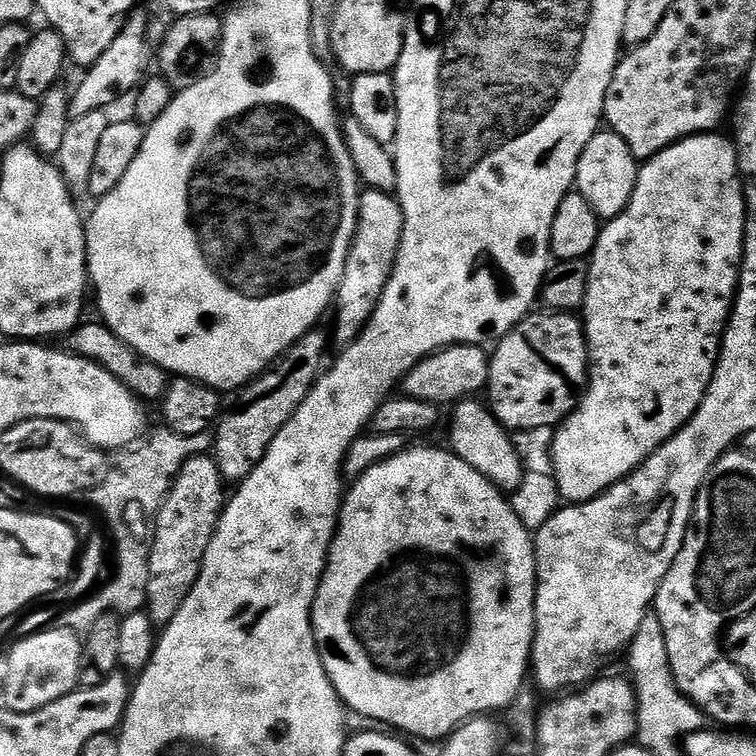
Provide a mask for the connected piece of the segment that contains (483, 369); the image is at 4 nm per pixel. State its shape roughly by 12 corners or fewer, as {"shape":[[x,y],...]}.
{"shape":[[478,344],[431,352],[403,395],[455,406],[483,393],[492,361]]}

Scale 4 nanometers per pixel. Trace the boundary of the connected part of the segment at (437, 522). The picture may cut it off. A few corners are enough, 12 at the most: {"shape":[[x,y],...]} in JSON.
{"shape":[[405,447],[340,505],[312,603],[341,701],[441,740],[503,713],[534,536]]}

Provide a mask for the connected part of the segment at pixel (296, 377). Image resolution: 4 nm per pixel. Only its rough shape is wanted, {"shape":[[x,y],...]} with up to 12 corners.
{"shape":[[307,332],[214,428],[225,481],[256,469],[325,367]]}

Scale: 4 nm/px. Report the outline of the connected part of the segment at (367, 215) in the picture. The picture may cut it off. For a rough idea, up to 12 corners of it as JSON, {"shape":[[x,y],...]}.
{"shape":[[361,191],[356,233],[334,301],[351,344],[396,265],[402,206]]}

